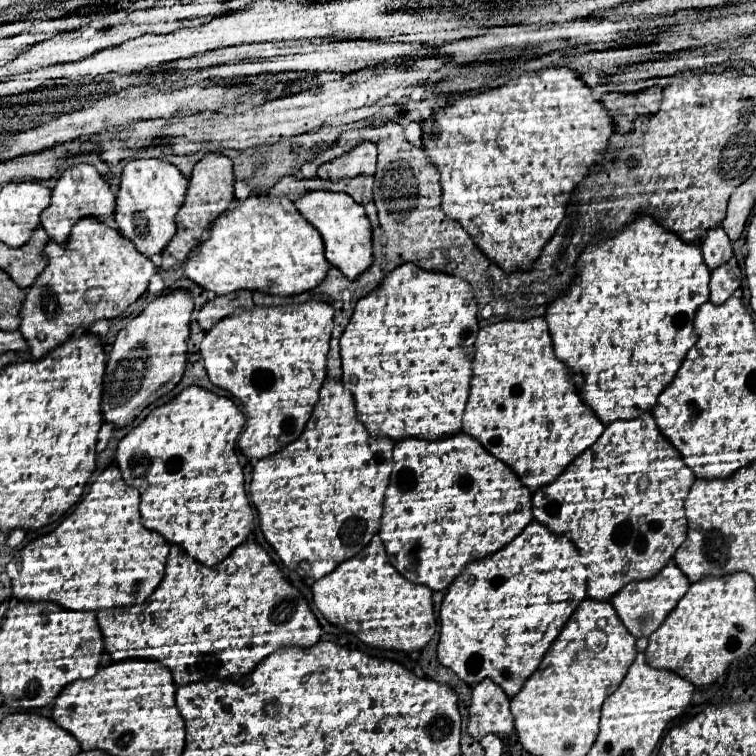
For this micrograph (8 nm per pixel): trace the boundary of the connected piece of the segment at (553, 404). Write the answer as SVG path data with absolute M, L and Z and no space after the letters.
M542 317L530 321L502 321L480 329L476 339L476 355L472 361L472 387L466 405L462 431L474 437L490 455L504 461L530 493L546 487L558 479L558 475L586 451L602 435L604 425L594 417L594 411L578 397L566 365L560 363L552 349L552 337Z

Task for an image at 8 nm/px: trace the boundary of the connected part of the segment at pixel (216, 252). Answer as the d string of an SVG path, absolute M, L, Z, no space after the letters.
M250 195L234 211L224 213L210 227L210 239L182 265L186 277L216 295L248 289L268 295L298 295L318 287L330 269L320 233L286 197Z

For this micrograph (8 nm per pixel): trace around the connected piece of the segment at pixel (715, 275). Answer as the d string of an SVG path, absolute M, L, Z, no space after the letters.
M730 263L718 267L712 271L710 277L710 301L714 305L722 305L722 301L726 301L726 297L732 297L734 291L740 287L742 275L738 265L732 267Z

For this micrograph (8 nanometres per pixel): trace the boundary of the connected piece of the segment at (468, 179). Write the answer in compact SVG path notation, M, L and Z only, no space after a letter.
M552 67L552 69L544 69L542 77L522 75L516 81L510 81L508 85L498 87L498 89L490 89L490 91L482 91L482 93L466 93L452 107L438 109L428 121L424 121L422 131L424 131L424 135L422 135L424 151L426 151L428 159L442 173L440 185L442 185L444 213L466 229L466 233L476 241L476 245L482 249L484 255L488 255L494 263L498 263L498 267L502 267L506 273L514 273L514 271L530 271L532 263L540 257L544 245L554 237L560 221L564 219L566 207L571 199L570 193L576 189L576 185L580 185L584 181L584 177L590 173L590 169L602 161L602 153L606 151L608 141L614 133L614 121L612 121L612 115L602 107L602 103L598 103L594 99L592 89L572 69Z

